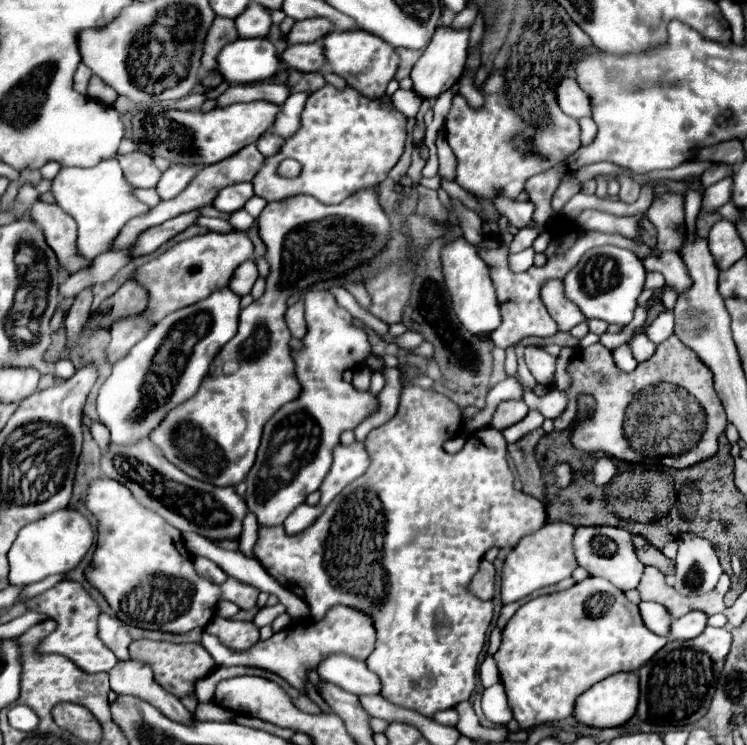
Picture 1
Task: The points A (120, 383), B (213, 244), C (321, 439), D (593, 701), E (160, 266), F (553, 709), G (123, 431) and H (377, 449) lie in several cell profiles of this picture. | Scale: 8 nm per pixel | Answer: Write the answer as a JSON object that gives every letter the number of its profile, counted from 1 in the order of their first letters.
{"A":1,"B":2,"C":3,"D":4,"E":2,"F":5,"G":1,"H":6}

